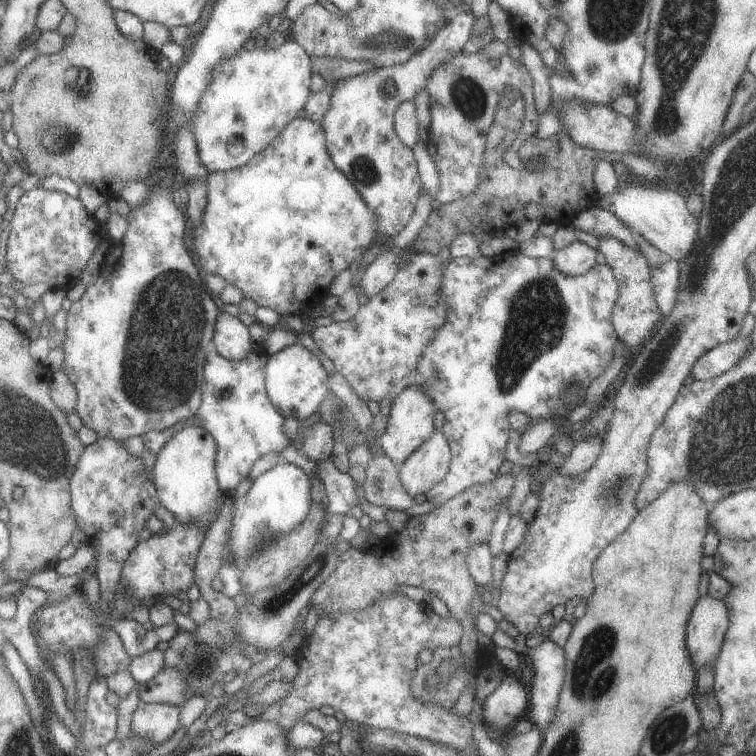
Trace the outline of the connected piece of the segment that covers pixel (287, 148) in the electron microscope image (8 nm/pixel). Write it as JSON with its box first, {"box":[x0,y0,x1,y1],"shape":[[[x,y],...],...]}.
{"box":[191,117,376,316],"shape":[[[295,117],[288,122],[271,143],[263,150],[253,155],[243,166],[232,171],[223,171],[207,174],[206,178],[206,205],[204,206],[200,223],[193,230],[191,242],[192,252],[197,254],[197,264],[209,274],[220,276],[226,284],[241,290],[243,297],[251,298],[258,307],[267,307],[278,315],[290,314],[302,316],[307,309],[319,307],[321,301],[328,295],[328,286],[331,279],[359,256],[369,256],[376,246],[376,216],[367,208],[363,199],[353,185],[334,167],[325,148],[324,132],[319,123],[308,118]]]}

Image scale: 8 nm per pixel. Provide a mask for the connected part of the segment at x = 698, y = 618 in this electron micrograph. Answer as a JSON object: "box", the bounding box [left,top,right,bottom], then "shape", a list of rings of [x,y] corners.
{"box":[684,594,728,672],"shape":[[[708,594],[693,605],[685,627],[684,645],[694,672],[714,663],[728,625],[727,615],[722,599],[713,599]]]}

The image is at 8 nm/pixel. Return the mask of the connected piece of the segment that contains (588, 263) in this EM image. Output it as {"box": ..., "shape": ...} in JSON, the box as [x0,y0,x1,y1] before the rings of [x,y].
{"box":[552,241,597,276],"shape":[[[581,241],[571,242],[552,254],[553,266],[565,276],[577,276],[588,271],[595,265],[597,250]]]}

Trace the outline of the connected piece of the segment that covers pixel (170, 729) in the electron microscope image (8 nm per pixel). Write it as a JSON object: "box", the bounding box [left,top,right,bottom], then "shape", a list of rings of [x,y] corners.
{"box":[130,701,179,747],"shape":[[[139,701],[130,716],[130,732],[155,747],[179,728],[178,712],[175,705]]]}

